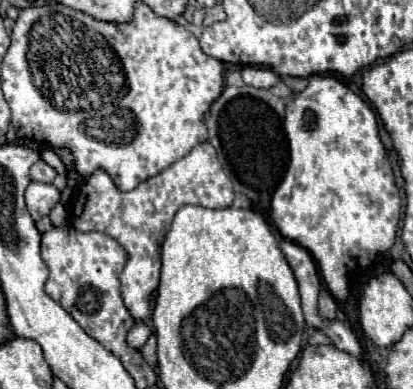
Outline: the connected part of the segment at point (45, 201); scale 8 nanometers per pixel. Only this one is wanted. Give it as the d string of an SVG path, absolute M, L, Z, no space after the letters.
M29 183L25 191L25 203L33 221L39 221L59 203L59 191L47 183Z

